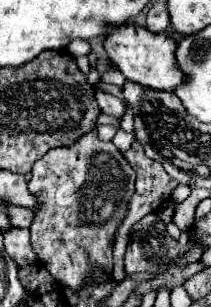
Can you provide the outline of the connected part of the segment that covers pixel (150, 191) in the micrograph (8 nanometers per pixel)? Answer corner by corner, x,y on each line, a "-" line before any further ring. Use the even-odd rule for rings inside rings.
134,140
132,148
124,154
124,158
130,162
130,166
134,168
136,172
136,194
132,196
132,202
130,202
130,208
128,208
128,218
124,218
122,226
120,226
120,232
116,234
116,242
114,242
114,278
120,282
126,274
124,274
124,264
122,264
122,258
124,258
124,252
126,252
126,246
130,242
130,228
140,222
146,214
150,212
156,212
162,208
162,204
170,198
170,190
176,186
176,182
172,182
168,178
168,174
164,174
164,168
160,166
160,162
152,162
146,154
144,154
144,148
140,148
140,142

